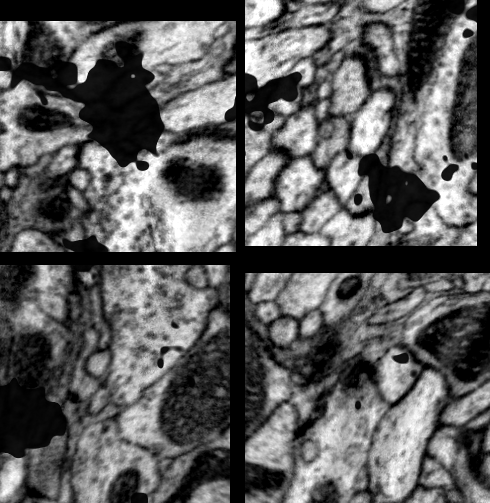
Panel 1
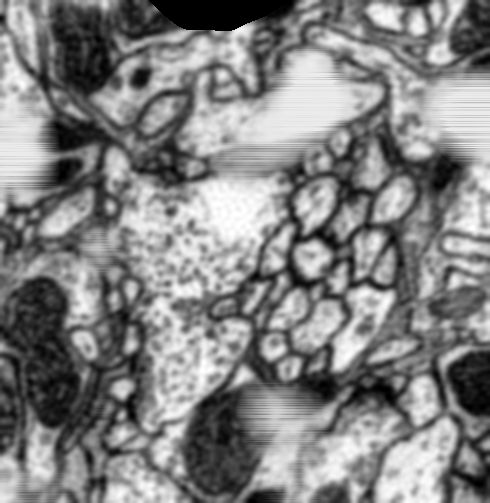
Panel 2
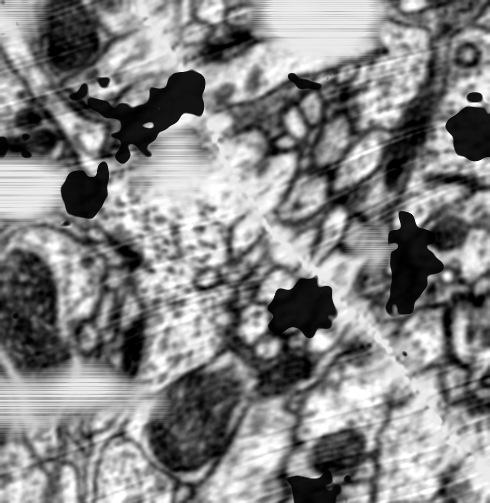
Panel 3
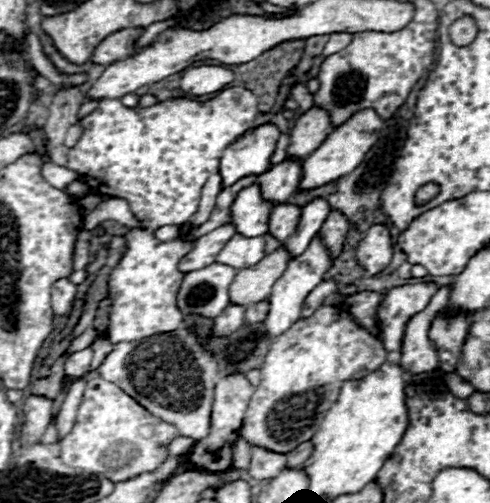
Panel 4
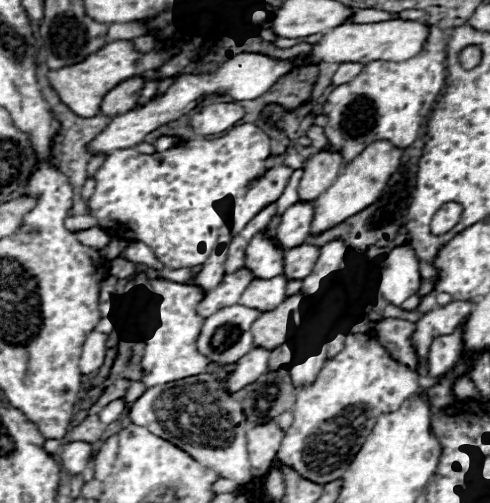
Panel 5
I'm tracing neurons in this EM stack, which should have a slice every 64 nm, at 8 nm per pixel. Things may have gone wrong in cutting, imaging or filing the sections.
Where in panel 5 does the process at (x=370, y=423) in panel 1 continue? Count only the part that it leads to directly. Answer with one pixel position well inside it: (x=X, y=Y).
(x=333, y=418)

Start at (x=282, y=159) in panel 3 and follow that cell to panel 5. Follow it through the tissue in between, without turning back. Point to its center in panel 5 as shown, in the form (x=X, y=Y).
(x=248, y=203)

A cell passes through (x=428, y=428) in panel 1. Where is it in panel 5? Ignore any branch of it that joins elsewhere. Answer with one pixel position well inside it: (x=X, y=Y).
(x=380, y=488)

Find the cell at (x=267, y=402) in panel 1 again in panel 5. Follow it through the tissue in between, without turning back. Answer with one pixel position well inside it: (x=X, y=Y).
(x=197, y=413)

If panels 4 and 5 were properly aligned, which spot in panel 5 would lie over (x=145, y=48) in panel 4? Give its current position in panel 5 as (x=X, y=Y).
(x=155, y=91)

